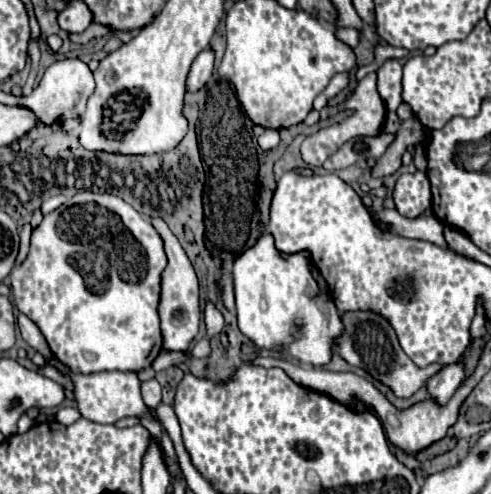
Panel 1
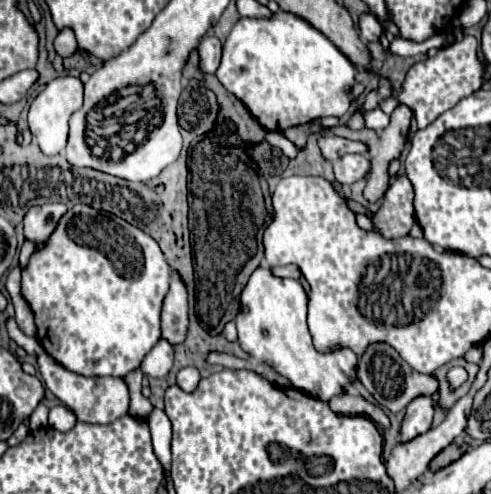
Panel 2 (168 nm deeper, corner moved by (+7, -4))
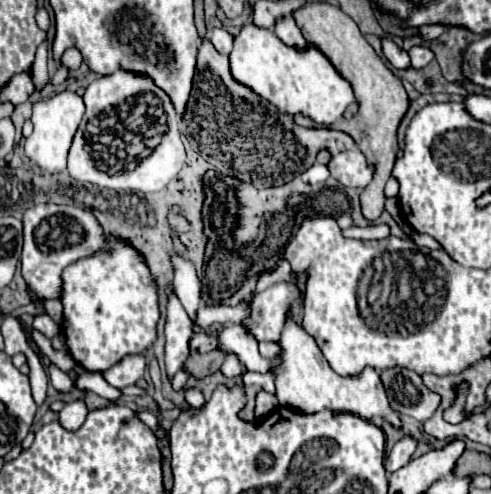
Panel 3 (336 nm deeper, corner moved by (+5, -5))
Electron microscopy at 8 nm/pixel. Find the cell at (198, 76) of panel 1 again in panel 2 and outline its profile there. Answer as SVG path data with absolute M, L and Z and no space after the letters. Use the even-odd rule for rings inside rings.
M202 36L198 44L200 60L202 60L202 70L204 72L216 72L222 56L222 42L216 36Z

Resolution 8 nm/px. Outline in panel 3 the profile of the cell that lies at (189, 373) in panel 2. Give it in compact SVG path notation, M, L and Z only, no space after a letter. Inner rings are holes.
M186 387L184 389L184 401L190 405L190 407L200 407L204 403L204 395L198 387Z

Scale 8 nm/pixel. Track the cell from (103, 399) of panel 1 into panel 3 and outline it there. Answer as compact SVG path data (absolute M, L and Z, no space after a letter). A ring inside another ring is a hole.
M56 365L48 367L48 375L50 375L50 383L54 385L56 391L60 391L60 393L70 393L72 391L70 377L64 371L60 371Z

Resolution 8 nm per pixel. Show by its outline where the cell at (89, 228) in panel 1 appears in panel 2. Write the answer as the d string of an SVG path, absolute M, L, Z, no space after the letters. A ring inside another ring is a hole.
M76 204L74 208L70 208L62 216L62 220L58 222L58 226L56 226L54 234L50 236L48 244L44 246L44 250L32 254L28 268L22 272L22 296L28 300L34 316L36 316L36 328L38 328L40 344L56 362L60 362L64 368L68 368L80 376L124 376L124 374L128 374L140 366L142 358L150 352L150 348L162 336L160 312L162 312L164 296L168 294L168 284L170 284L170 268L168 268L168 262L164 260L160 246L156 244L156 240L152 236L148 236L140 228L124 222L122 218L118 218L114 214L110 218L108 214L102 214L100 210L94 210L92 206L84 206L84 204Z

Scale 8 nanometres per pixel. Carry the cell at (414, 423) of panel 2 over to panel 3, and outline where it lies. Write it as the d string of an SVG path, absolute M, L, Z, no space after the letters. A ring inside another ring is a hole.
M404 435L404 437L392 447L392 451L390 451L388 459L386 459L386 471L392 473L392 471L400 469L402 465L406 465L406 463L410 461L412 453L416 451L416 447L418 447L416 437L412 437L412 435Z

